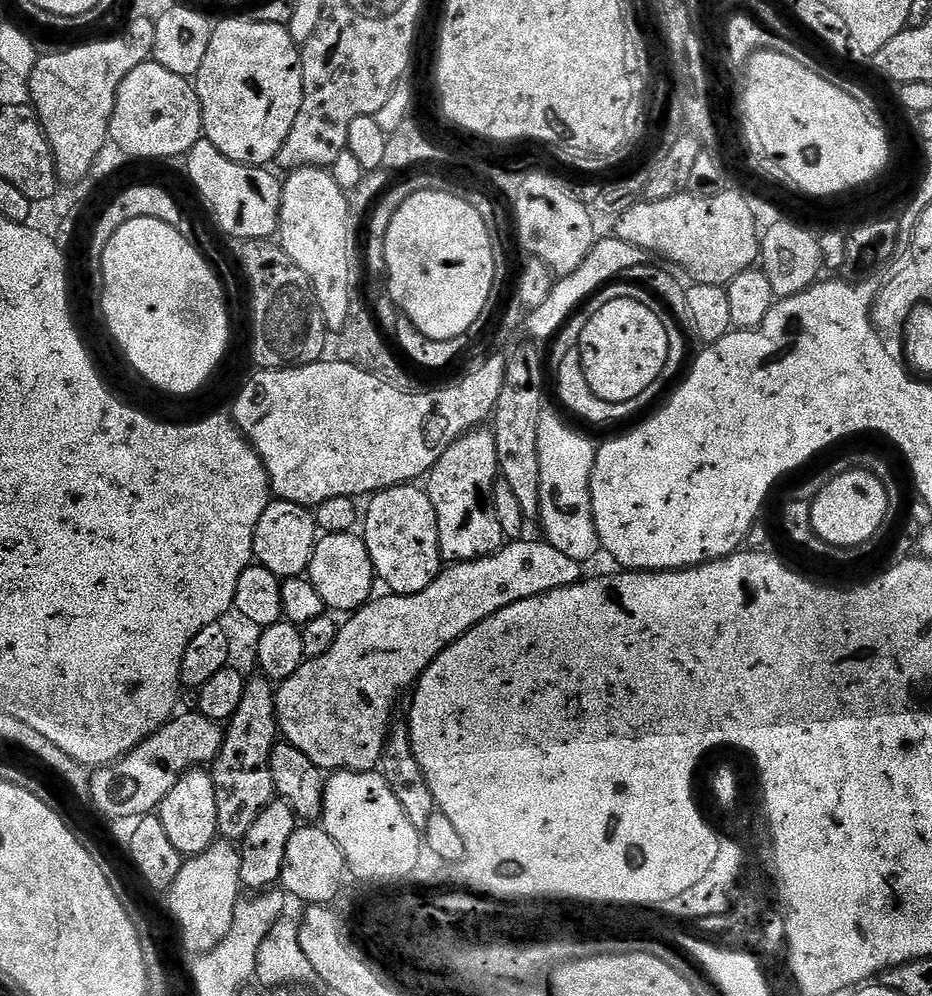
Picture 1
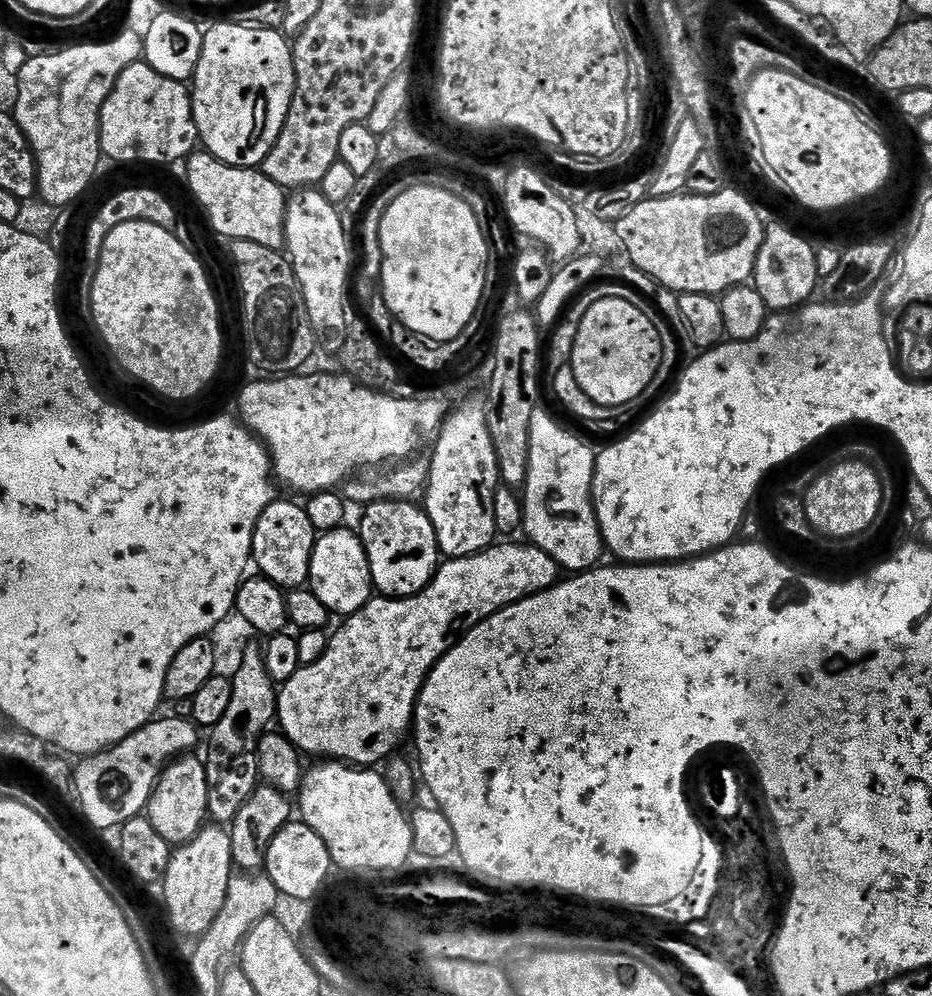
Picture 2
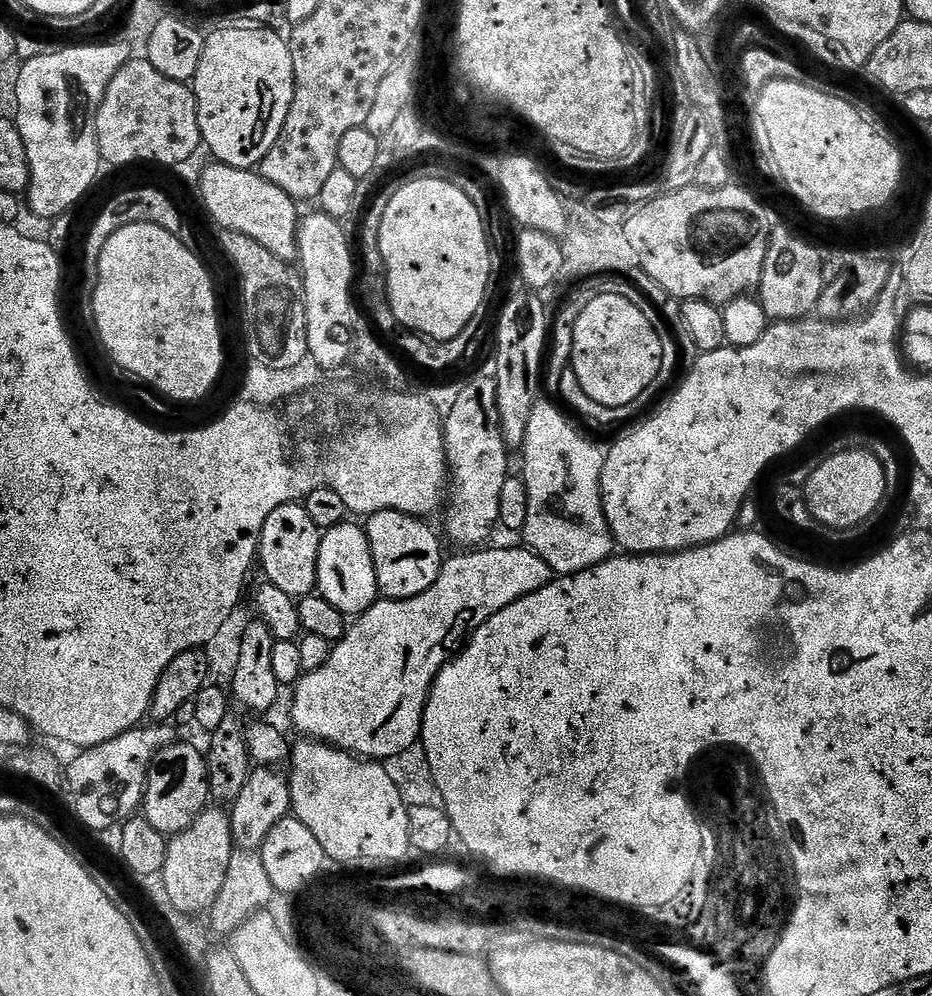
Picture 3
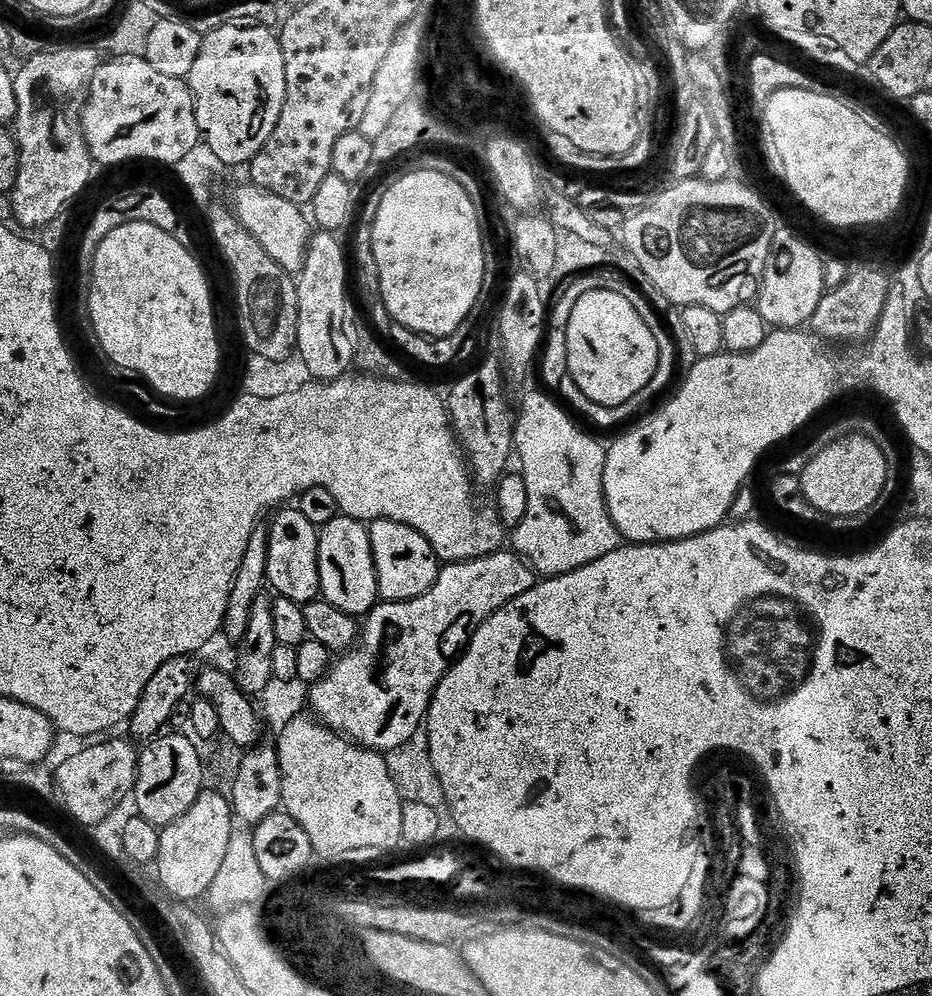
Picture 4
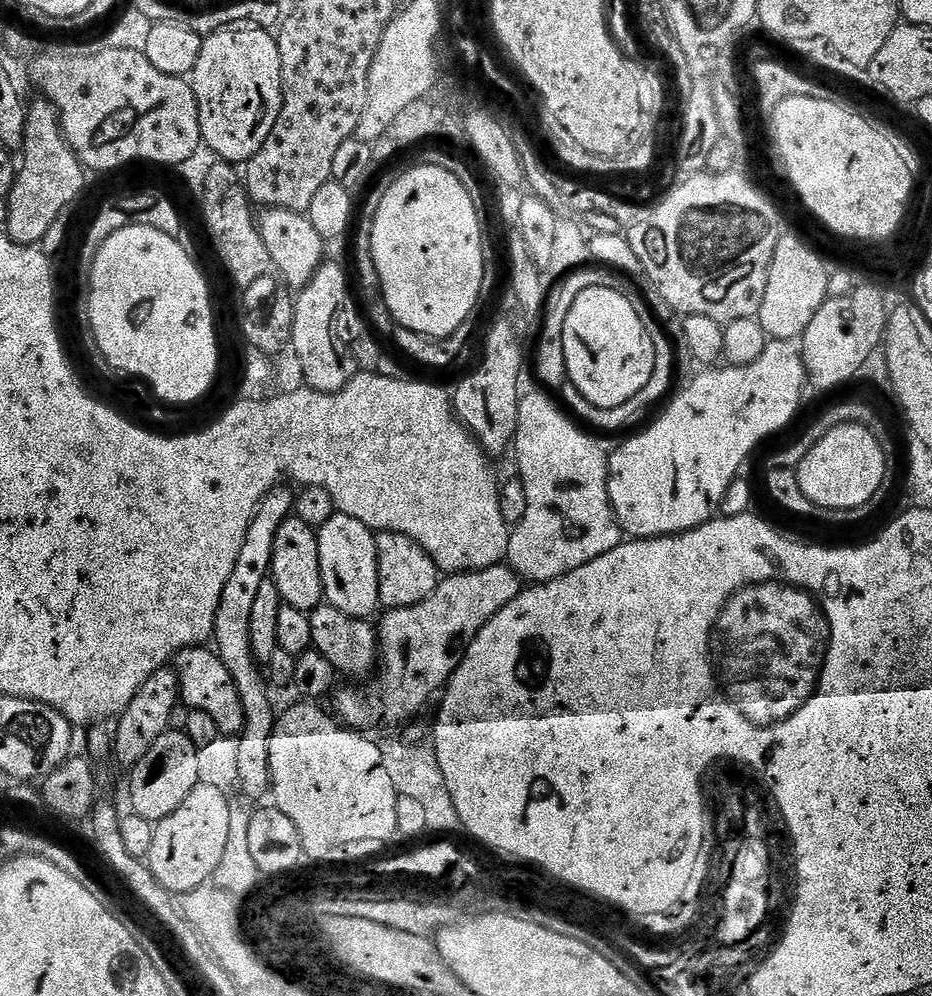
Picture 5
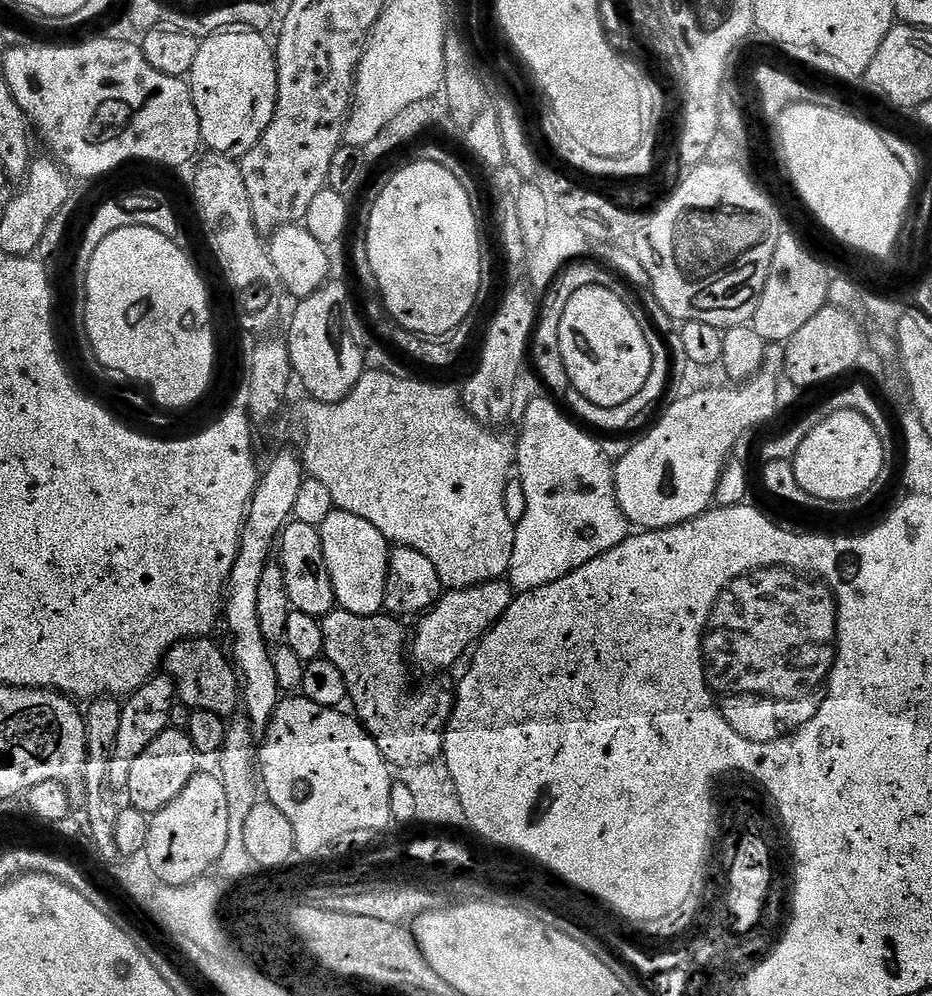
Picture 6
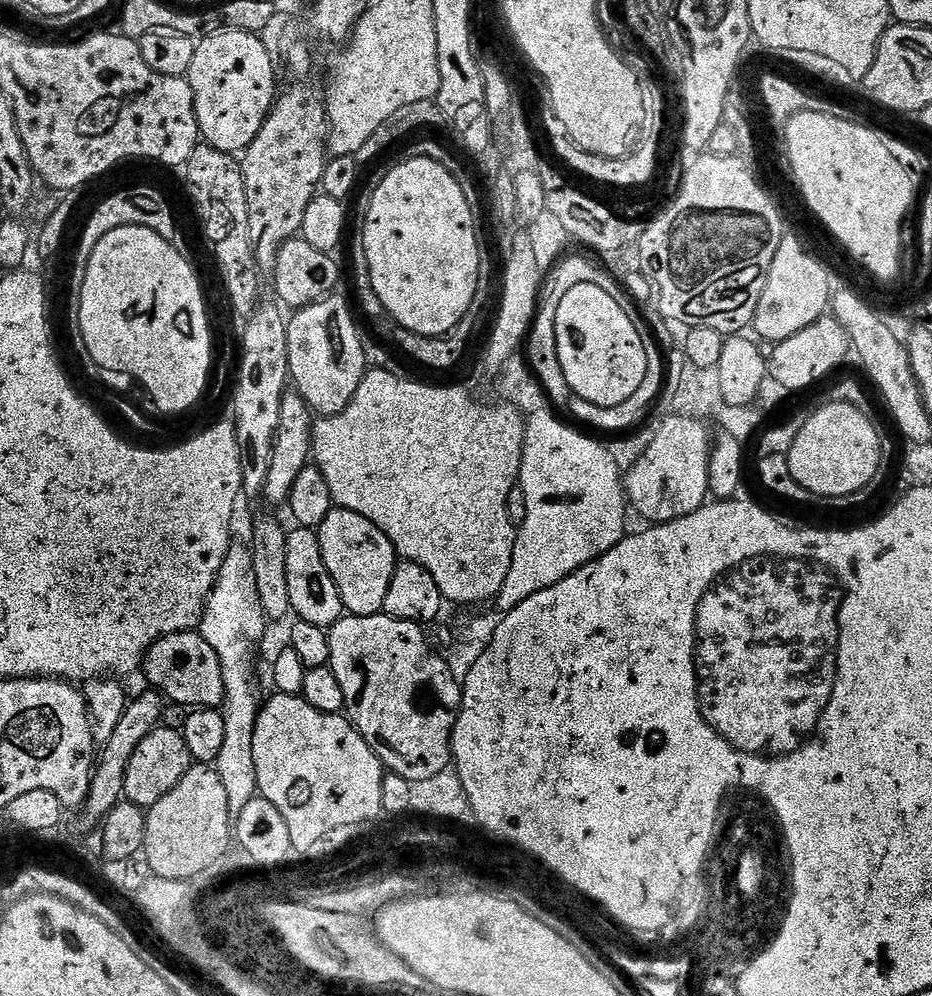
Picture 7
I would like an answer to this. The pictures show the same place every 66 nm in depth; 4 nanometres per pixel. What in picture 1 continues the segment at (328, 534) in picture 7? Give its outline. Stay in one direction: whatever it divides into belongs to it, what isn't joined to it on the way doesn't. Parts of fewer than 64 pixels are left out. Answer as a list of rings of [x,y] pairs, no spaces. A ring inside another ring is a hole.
[[[345,534],[342,536],[326,536],[321,535],[316,541],[316,548],[312,551],[312,561],[308,563],[306,573],[307,579],[311,581],[314,590],[321,596],[325,609],[336,612],[344,612],[343,614],[351,614],[357,608],[364,607],[368,603],[372,592],[372,580],[374,584],[374,573],[372,571],[372,559],[366,550],[363,539],[357,538],[355,535]]]

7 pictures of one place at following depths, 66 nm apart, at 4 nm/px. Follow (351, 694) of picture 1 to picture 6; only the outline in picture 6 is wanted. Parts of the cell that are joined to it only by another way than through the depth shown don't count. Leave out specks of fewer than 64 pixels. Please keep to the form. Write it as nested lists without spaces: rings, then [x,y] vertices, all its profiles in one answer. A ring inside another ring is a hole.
[[[503,579],[445,591],[440,601],[415,621],[416,633],[410,636],[411,663],[416,663],[424,672],[444,672],[454,667],[464,655],[464,659],[469,655],[480,637],[502,619],[513,599],[514,589]]]

